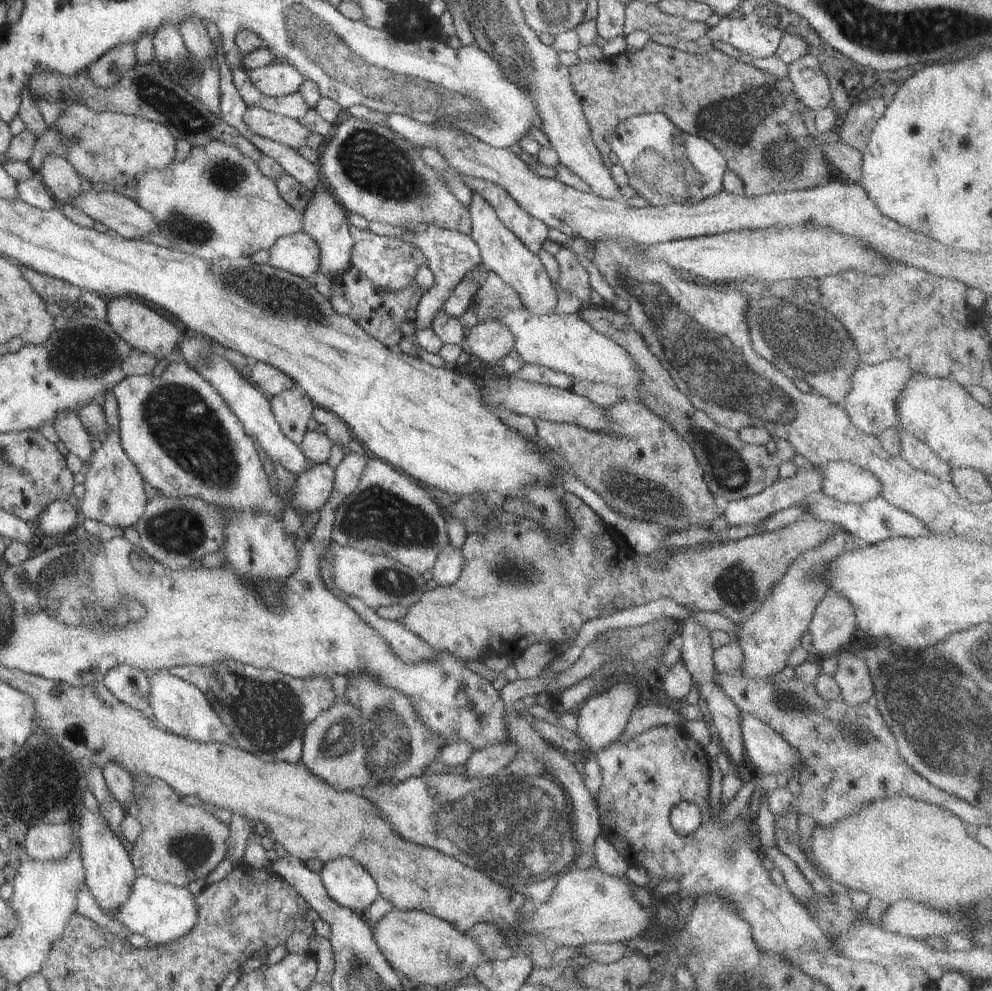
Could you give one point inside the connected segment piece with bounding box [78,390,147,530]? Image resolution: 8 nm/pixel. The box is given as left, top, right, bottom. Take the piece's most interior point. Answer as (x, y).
(114, 495)

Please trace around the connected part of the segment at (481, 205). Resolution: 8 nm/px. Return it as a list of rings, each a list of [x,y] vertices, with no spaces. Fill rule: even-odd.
[[[473,193],[469,208],[471,216],[471,237],[479,246],[481,259],[488,271],[494,271],[504,282],[512,285],[528,312],[536,315],[550,315],[556,308],[558,294],[554,283],[546,273],[538,254],[530,252],[520,239],[496,216],[494,209],[479,195]]]

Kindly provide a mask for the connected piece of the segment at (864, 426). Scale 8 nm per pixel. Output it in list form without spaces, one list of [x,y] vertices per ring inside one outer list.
[[[890,359],[875,365],[858,365],[851,380],[851,389],[847,393],[842,408],[849,414],[850,420],[860,432],[879,438],[888,430],[900,426],[900,413],[896,401],[909,380],[915,374],[908,361]]]

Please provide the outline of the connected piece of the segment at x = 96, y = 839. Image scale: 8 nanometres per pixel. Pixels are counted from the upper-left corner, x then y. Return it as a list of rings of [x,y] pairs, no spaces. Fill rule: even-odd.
[[[88,809],[82,812],[78,831],[81,842],[81,855],[85,870],[85,884],[92,893],[98,906],[105,912],[116,912],[131,895],[135,881],[136,868],[125,846],[108,826],[107,820],[99,813],[92,814]]]

